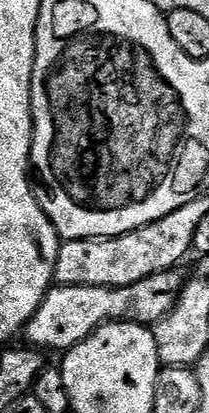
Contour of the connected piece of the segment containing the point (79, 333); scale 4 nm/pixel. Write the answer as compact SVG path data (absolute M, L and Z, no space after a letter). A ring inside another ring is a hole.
M168 269L166 273L156 273L131 286L57 285L50 288L43 303L39 303L39 311L35 311L25 324L23 337L29 340L26 342L30 346L41 351L68 351L80 341L86 341L100 325L107 325L110 321L134 321L137 325L153 327L174 309L183 286L183 278L179 274L177 269Z

